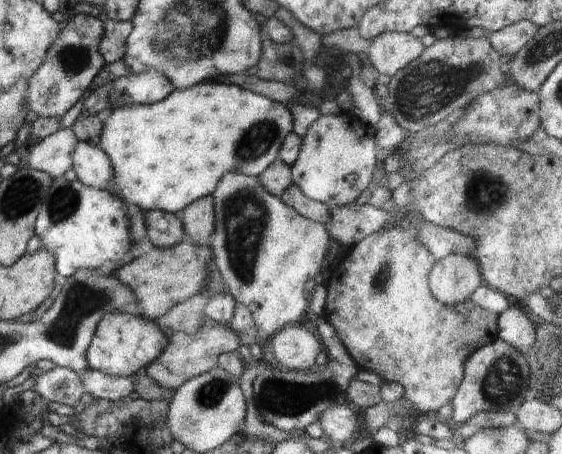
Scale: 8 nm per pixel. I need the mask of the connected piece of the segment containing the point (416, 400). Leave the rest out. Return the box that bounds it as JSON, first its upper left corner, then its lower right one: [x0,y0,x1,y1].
[323,208,498,416]

